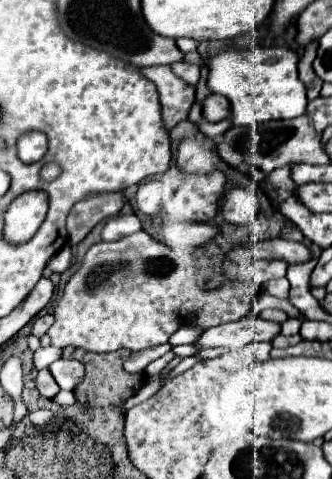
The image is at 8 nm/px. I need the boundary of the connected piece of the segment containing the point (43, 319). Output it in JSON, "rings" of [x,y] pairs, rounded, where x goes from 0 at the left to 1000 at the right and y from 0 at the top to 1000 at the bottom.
{"rings":[[[157,656],[114,660],[114,664],[108,664],[108,672],[102,672],[102,685],[96,685],[96,697],[108,697],[108,701],[139,697],[139,693],[145,693],[145,685],[157,681],[157,672],[163,672],[163,660],[157,660]]]}

